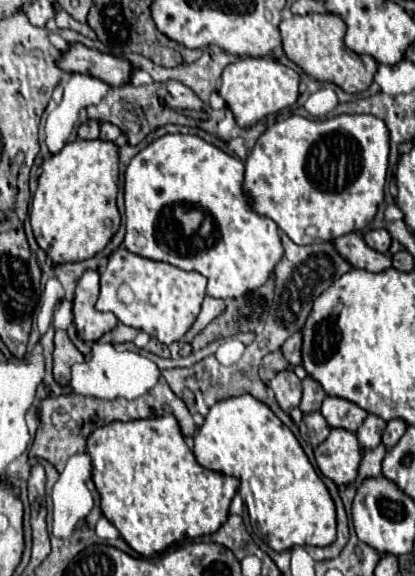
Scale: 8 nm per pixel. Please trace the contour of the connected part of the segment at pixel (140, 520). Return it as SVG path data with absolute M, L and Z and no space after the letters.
M174 416L114 422L94 430L88 436L88 454L92 458L92 480L100 494L102 514L118 528L126 544L140 556L162 552L182 538L198 538L214 534L228 518L228 506L238 490L238 480L222 472L200 466L186 446Z

